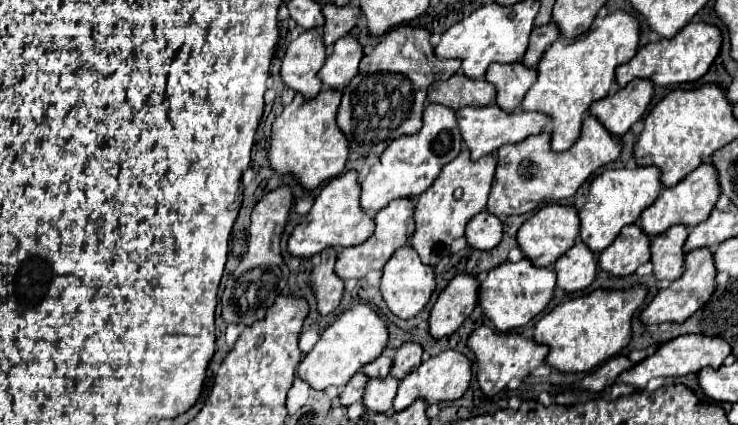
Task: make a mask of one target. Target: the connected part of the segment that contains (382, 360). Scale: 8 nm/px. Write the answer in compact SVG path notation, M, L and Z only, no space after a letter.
M383 354L377 360L373 360L371 364L365 364L361 368L361 372L365 372L369 378L385 378L391 374L391 366L393 366L393 360Z

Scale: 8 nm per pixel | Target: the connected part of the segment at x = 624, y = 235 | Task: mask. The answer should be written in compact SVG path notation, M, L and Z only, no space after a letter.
M631 224L619 232L619 240L599 254L599 266L613 276L633 274L641 264L651 260L651 238L639 224Z

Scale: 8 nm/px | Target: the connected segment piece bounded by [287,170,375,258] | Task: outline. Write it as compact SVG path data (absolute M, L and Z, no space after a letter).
M347 170L347 172L339 174L337 178L329 180L321 188L319 196L315 198L311 212L291 232L287 250L299 258L311 258L313 254L317 254L329 246L343 248L343 246L355 246L355 244L365 242L375 230L375 220L361 208L359 196L361 196L361 184L357 180L355 170Z

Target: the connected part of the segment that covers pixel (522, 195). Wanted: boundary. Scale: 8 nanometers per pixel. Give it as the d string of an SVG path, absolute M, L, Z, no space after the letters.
M591 114L583 120L581 136L569 150L551 152L551 132L527 136L527 140L519 144L507 144L497 152L497 172L487 210L495 216L525 214L537 210L541 204L569 198L593 172L609 162L615 162L621 148L621 138L611 136L611 132L607 132L607 128L603 128L603 124L599 124L599 120Z

